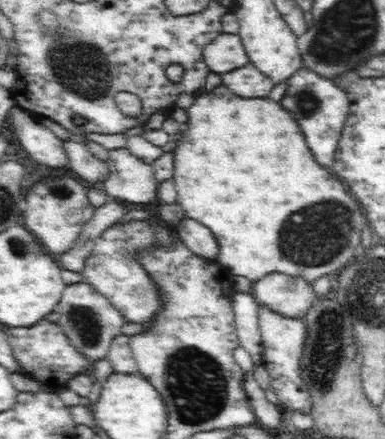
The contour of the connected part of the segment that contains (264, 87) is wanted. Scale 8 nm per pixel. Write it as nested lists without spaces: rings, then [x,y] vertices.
[[[251,63],[225,72],[221,81],[229,88],[231,95],[243,97],[267,97],[273,89],[269,76]]]

